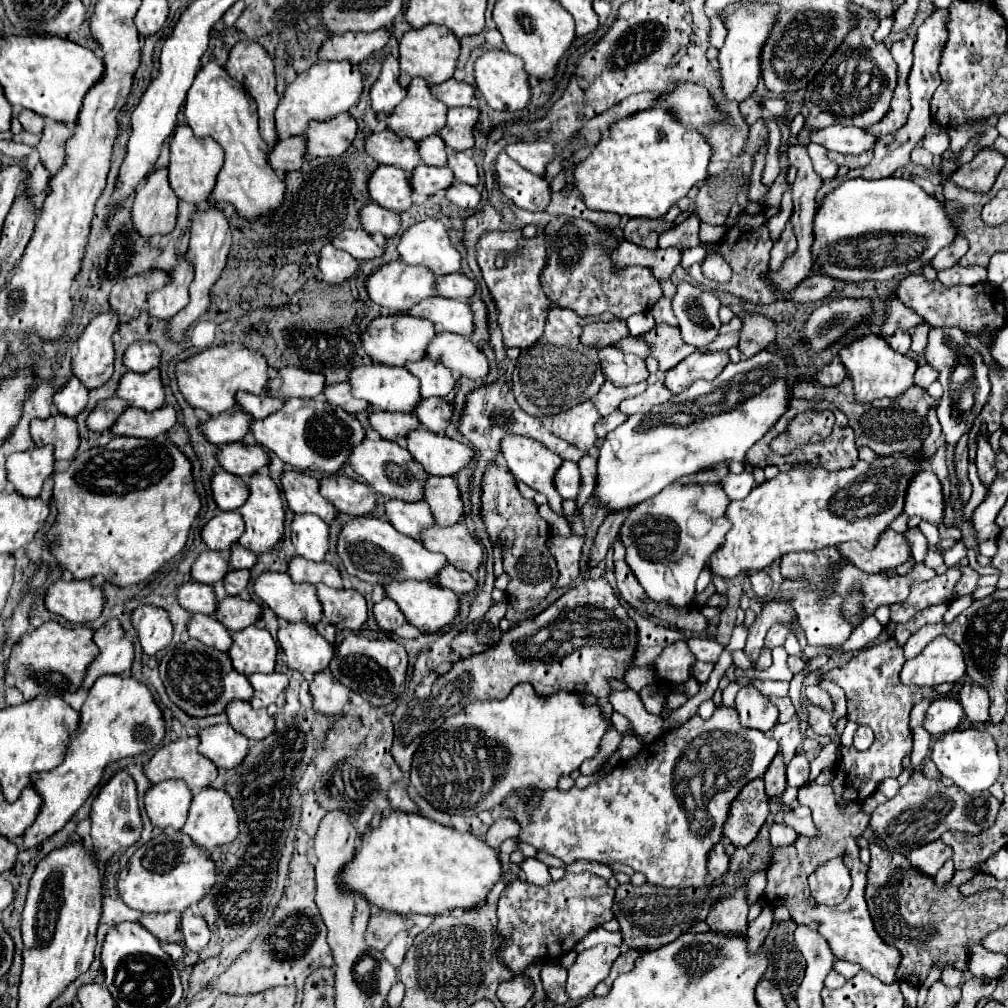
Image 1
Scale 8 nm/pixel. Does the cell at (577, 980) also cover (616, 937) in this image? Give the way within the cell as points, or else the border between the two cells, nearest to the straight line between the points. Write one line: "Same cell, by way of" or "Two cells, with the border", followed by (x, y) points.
Two cells, with the border (579, 953), (583, 952), (584, 950), (587, 950), (588, 948), (593, 948), (599, 945), (614, 945), (622, 947)

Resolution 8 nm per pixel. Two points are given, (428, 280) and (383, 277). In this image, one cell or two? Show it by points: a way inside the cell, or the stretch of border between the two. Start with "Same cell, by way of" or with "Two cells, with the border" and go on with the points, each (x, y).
Same cell, by way of (384, 285)

